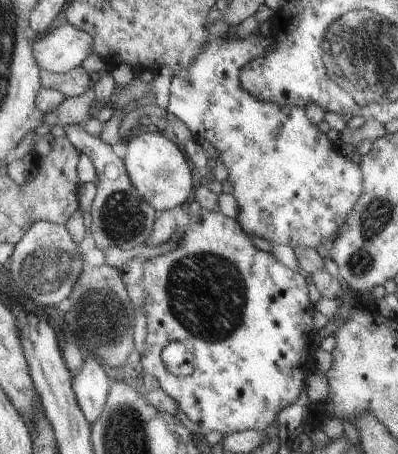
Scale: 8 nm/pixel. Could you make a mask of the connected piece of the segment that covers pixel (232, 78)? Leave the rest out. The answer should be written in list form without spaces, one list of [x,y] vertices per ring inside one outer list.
[[[257,33],[250,34],[245,39],[229,40],[227,37],[210,37],[200,50],[200,53],[196,54],[195,60],[186,69],[183,69],[182,73],[173,76],[169,88],[169,104],[166,110],[180,118],[188,126],[194,137],[209,147],[216,159],[226,166],[228,170],[227,179],[230,180],[233,187],[232,195],[236,198],[239,207],[236,219],[251,238],[260,237],[274,244],[287,245],[293,248],[299,246],[300,248],[317,249],[321,245],[329,248],[330,244],[335,240],[339,229],[343,227],[343,223],[347,220],[354,204],[359,200],[363,188],[363,171],[359,163],[354,163],[354,161],[339,152],[333,145],[333,141],[328,138],[327,133],[320,131],[318,125],[312,123],[306,116],[304,106],[281,106],[277,103],[262,101],[243,88],[240,81],[240,70],[250,60],[265,56],[274,48],[273,37],[257,36]]]

